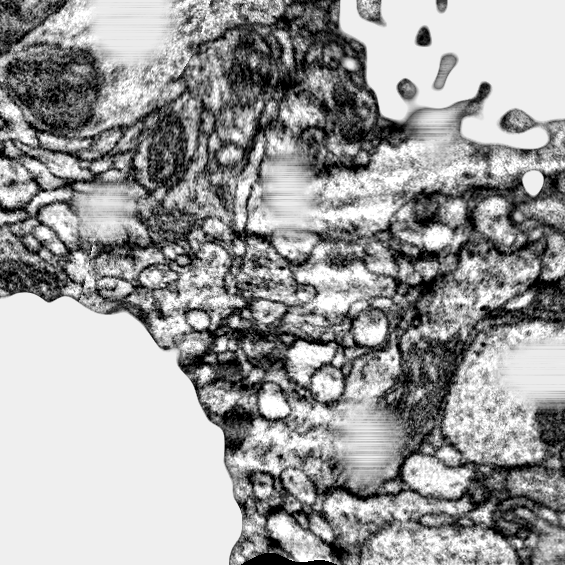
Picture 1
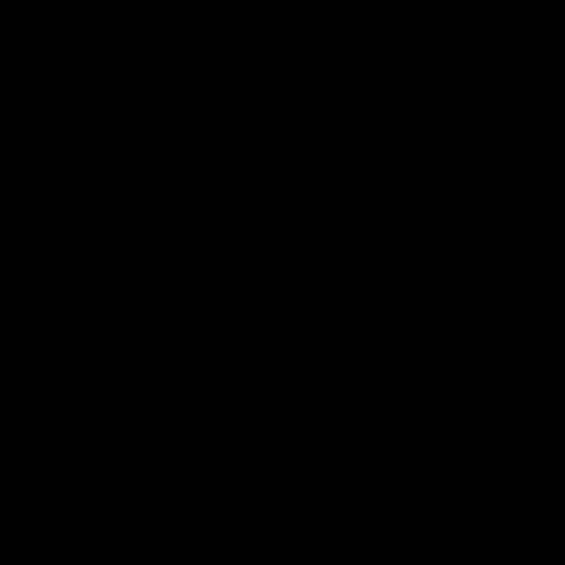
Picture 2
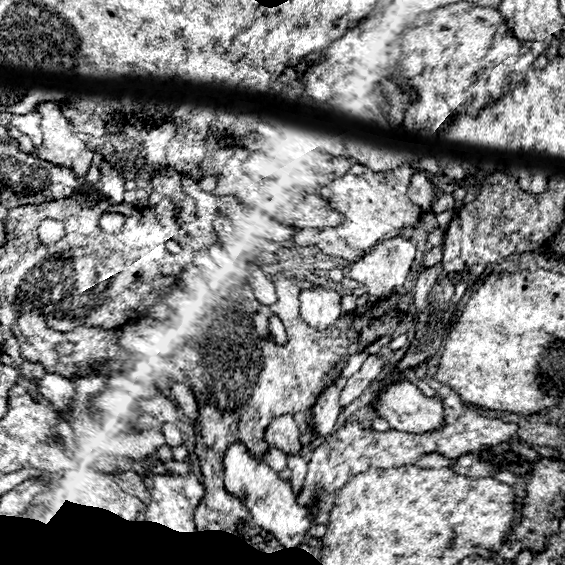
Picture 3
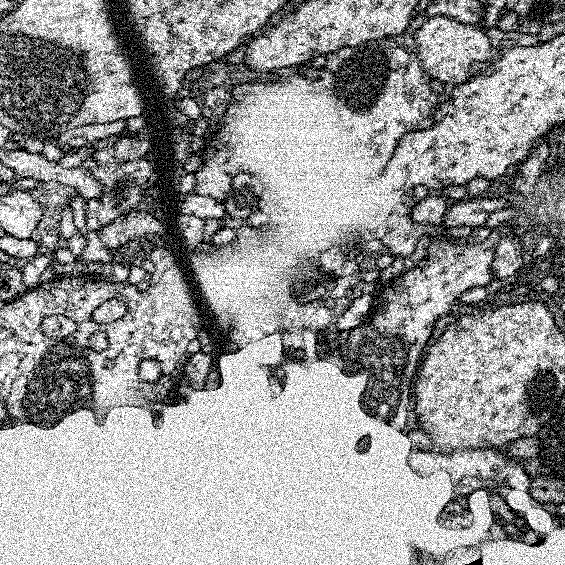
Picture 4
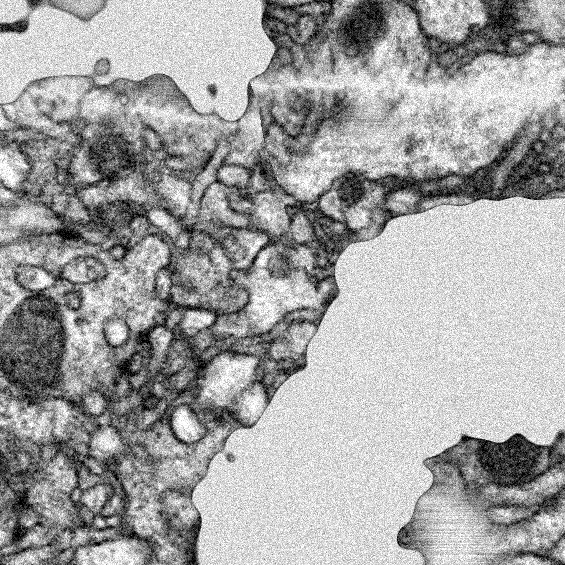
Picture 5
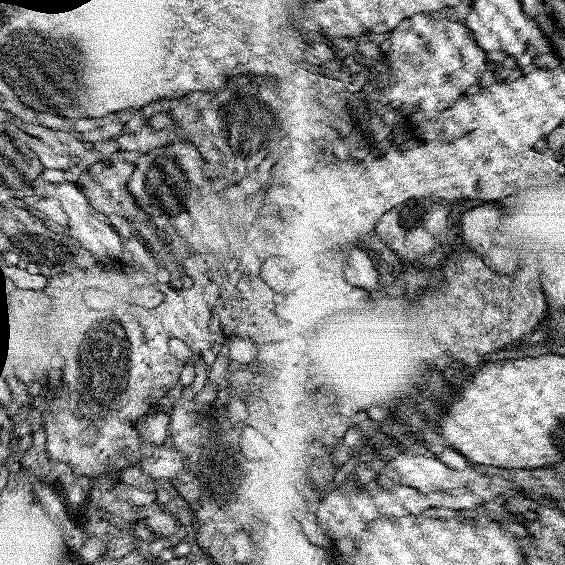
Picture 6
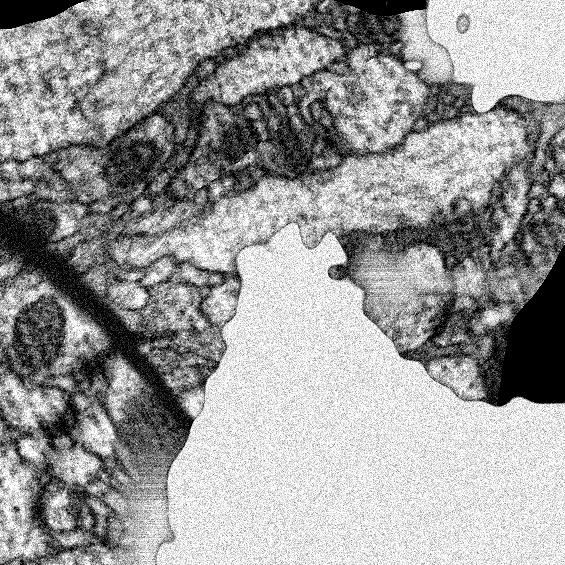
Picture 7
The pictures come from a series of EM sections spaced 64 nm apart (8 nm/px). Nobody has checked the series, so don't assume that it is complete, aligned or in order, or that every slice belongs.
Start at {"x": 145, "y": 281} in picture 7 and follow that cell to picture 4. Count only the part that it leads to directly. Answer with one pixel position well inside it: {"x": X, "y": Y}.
{"x": 193, "y": 227}

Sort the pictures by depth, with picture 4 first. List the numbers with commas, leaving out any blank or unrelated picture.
4, 5, 1, 6, 3, 7

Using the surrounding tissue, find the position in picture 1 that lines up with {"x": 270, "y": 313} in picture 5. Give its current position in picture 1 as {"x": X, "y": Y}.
{"x": 340, "y": 303}

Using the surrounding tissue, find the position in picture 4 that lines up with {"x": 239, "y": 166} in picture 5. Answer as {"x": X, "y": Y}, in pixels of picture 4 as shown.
{"x": 209, "y": 198}

